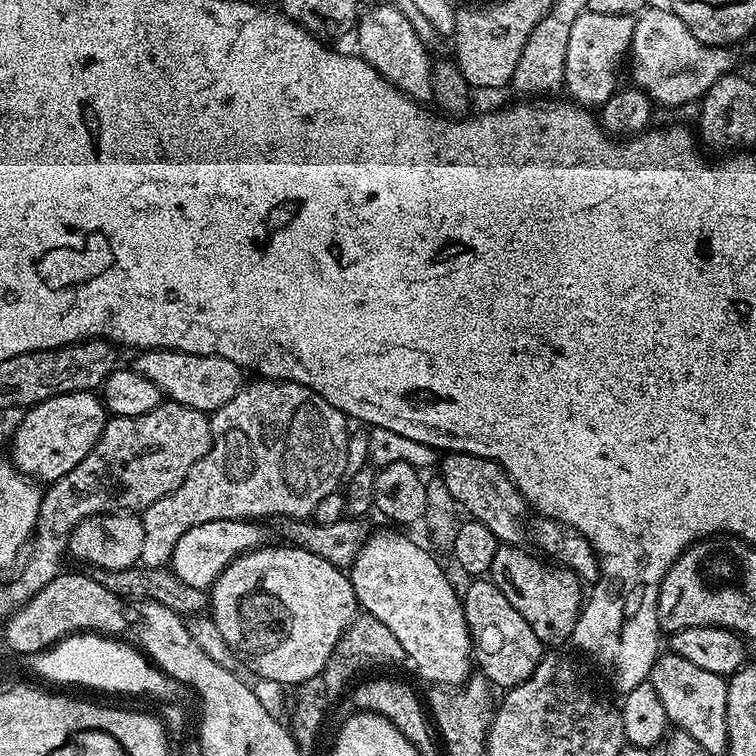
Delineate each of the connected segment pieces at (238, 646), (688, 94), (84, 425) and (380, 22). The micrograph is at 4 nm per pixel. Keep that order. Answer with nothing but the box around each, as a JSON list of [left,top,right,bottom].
[[210,547,358,686],[630,7,733,108],[10,392,110,482],[354,3,433,101]]

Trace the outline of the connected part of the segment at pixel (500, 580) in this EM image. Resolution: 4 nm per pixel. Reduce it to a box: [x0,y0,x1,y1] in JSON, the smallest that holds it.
[490,546,582,646]

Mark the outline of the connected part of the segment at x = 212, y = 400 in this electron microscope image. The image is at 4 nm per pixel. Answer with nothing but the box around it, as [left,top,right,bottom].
[130,348,245,414]

